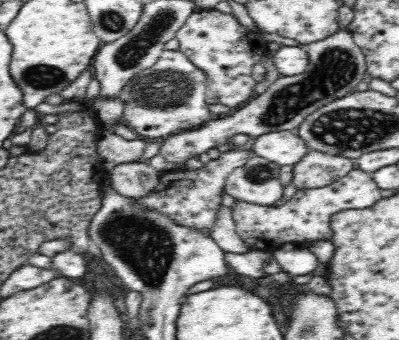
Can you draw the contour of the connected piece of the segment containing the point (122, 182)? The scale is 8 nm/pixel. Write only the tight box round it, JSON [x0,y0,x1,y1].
[109,161,160,197]

